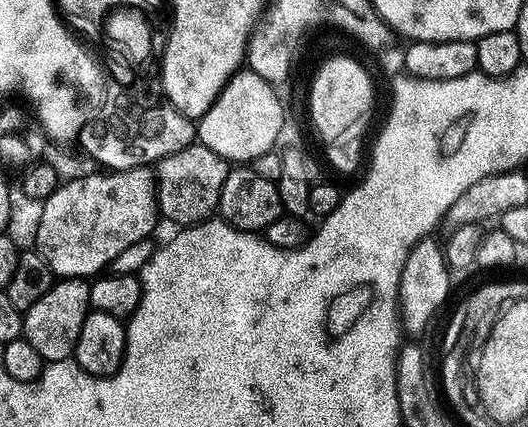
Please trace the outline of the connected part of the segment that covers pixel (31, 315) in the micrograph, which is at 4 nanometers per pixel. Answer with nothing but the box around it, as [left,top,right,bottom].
[22,278,91,363]

